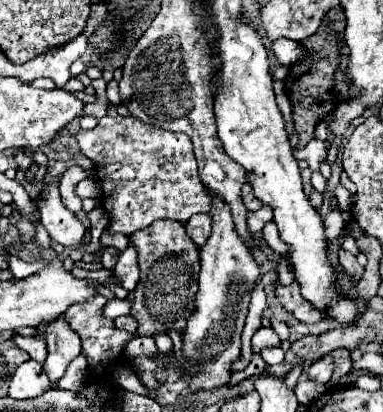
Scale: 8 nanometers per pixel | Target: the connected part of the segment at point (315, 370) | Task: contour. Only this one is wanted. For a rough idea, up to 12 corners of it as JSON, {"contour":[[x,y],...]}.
{"contour":[[332,355],[314,361],[308,377],[328,383],[332,375]]}

